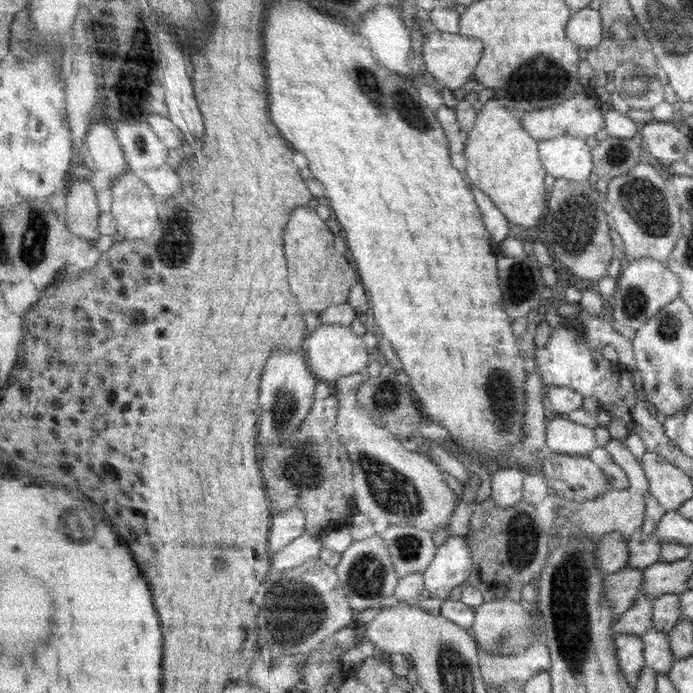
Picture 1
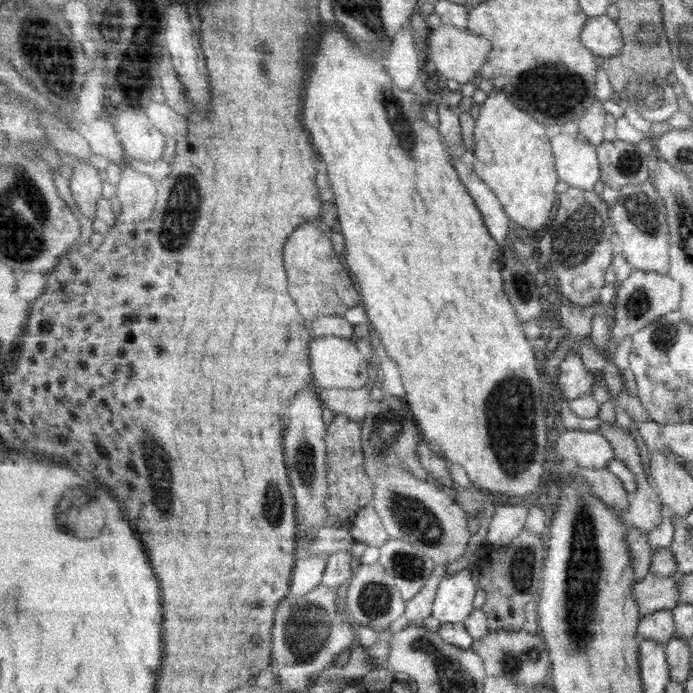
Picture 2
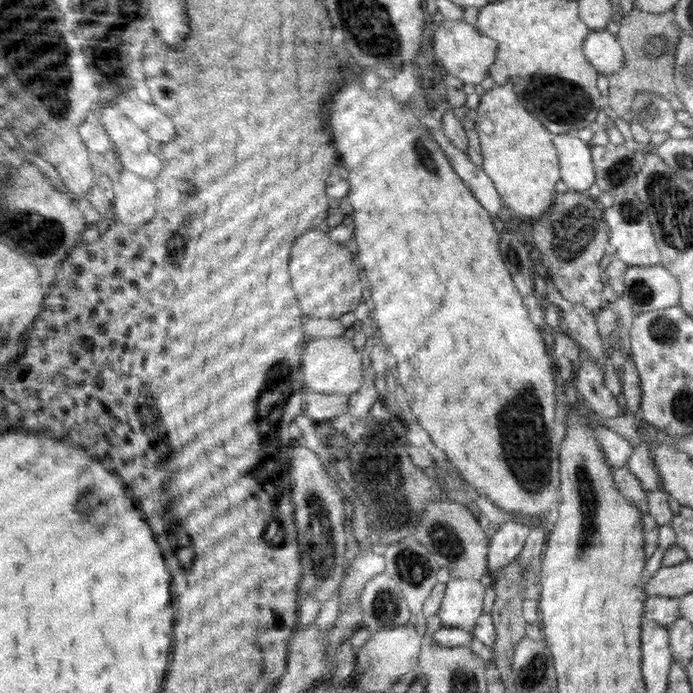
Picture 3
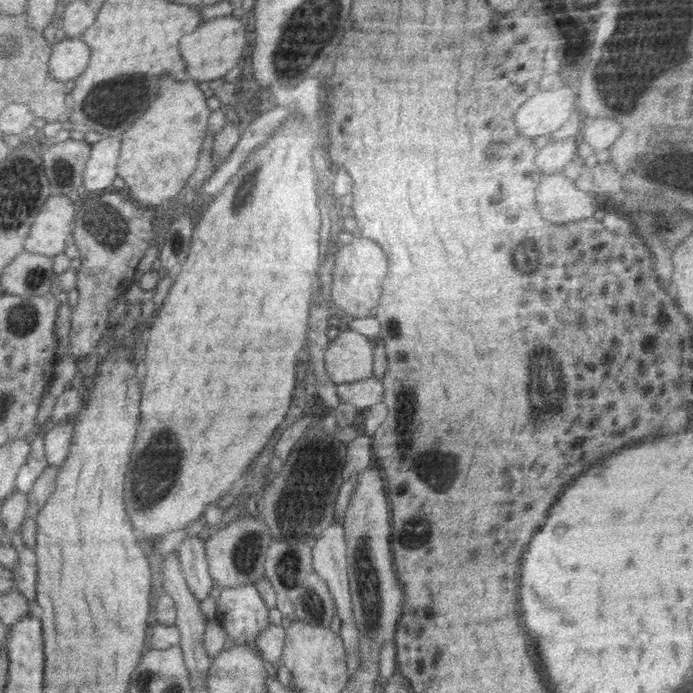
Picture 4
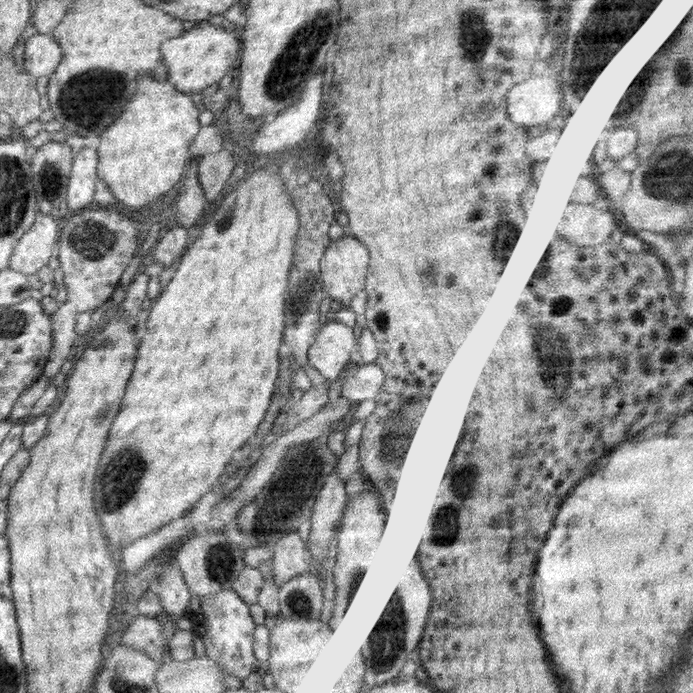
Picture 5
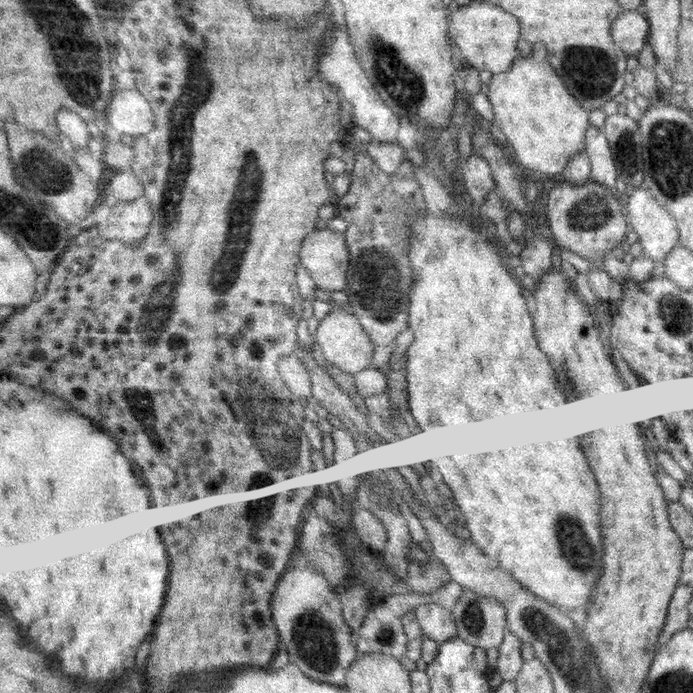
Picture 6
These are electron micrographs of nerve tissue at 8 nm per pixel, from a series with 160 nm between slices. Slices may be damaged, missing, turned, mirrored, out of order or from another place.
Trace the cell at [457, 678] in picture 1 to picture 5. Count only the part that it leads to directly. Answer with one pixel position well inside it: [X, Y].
[198, 681]

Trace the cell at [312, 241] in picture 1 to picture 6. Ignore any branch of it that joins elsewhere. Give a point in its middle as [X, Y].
[326, 255]

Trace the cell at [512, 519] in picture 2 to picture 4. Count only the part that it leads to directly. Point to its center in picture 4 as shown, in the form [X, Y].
[190, 558]

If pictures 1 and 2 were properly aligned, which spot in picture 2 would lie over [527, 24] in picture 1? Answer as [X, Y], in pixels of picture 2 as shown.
[528, 23]

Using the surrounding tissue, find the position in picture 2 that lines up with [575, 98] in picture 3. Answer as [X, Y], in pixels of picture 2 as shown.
[582, 91]

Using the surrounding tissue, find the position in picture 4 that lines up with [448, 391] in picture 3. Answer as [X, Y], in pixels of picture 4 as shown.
[251, 390]

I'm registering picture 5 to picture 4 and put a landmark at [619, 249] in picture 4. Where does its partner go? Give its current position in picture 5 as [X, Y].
[637, 268]

